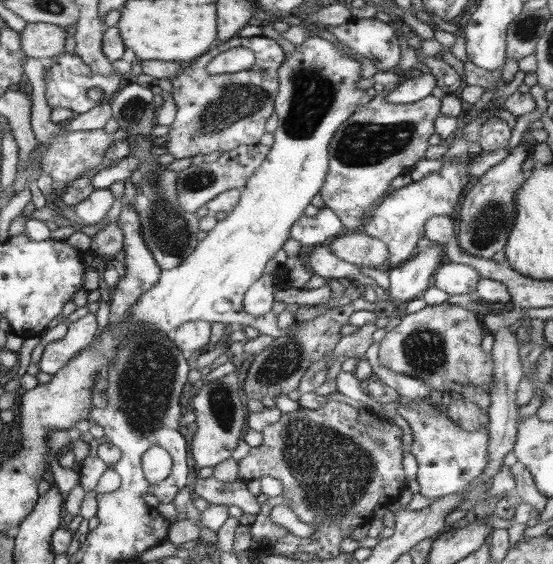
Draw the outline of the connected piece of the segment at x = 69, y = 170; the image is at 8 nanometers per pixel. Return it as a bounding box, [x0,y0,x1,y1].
[22,56,128,187]

